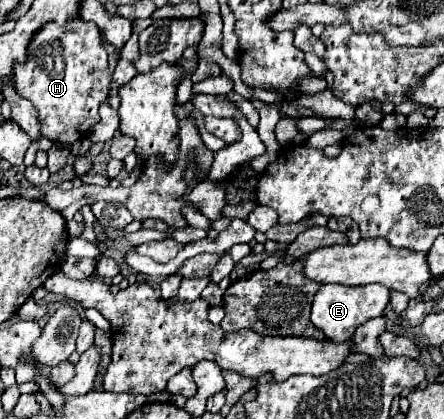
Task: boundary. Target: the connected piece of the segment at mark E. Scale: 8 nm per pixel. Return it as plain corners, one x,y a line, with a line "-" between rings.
373,283
365,287
341,287
341,285
321,285
321,289
313,297
313,309
311,309
311,323
325,333
329,341
343,343
349,341
351,335
359,325
365,321
383,315
387,303
389,303
387,287

